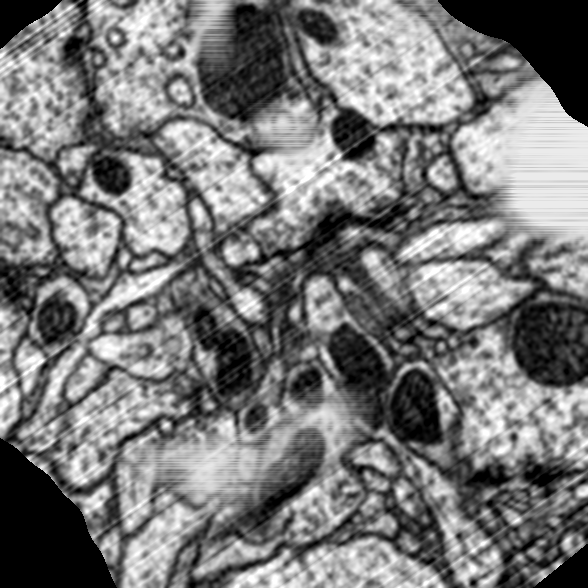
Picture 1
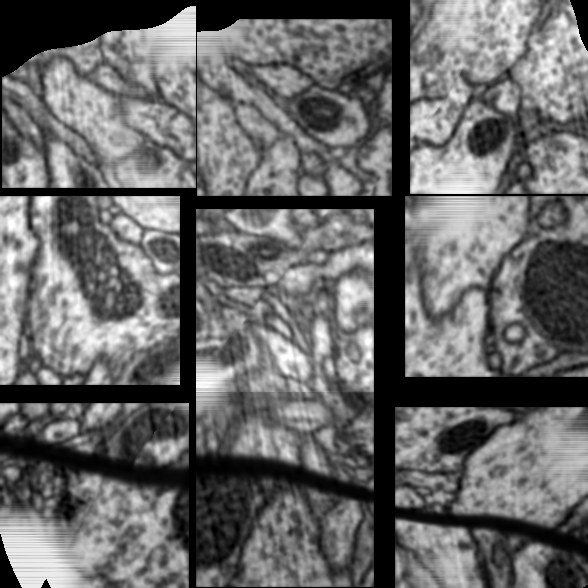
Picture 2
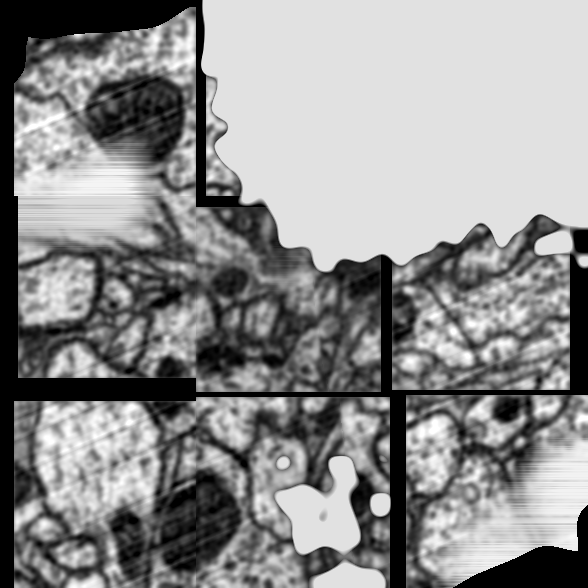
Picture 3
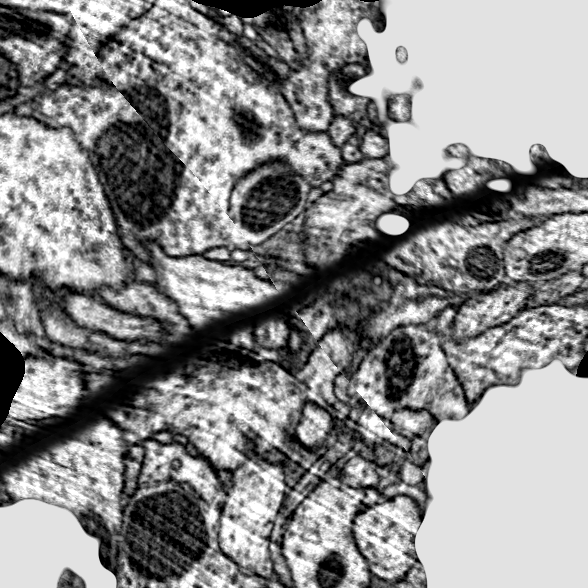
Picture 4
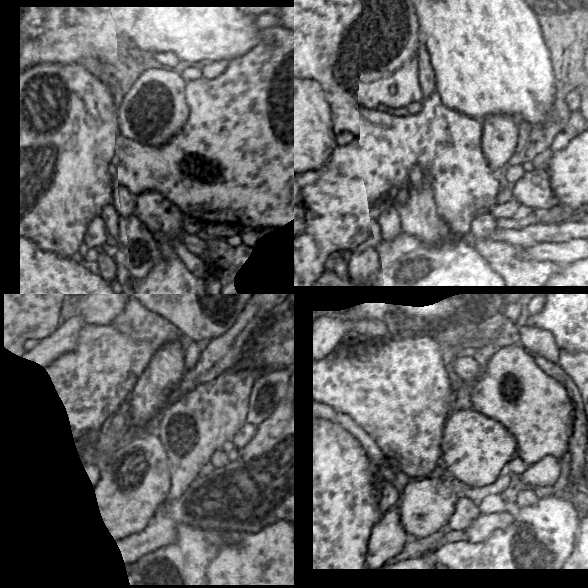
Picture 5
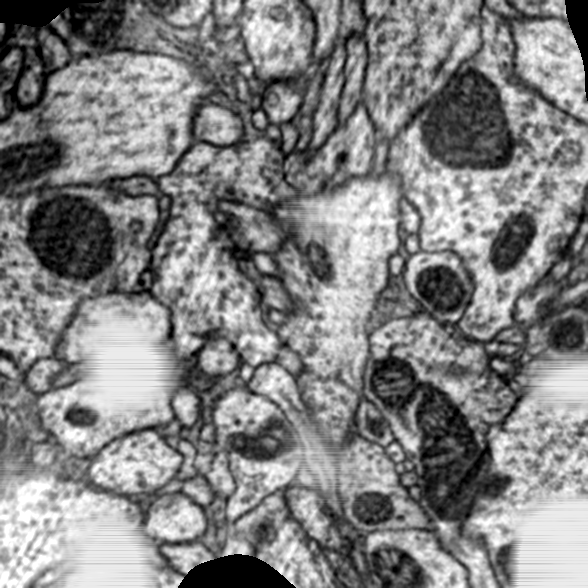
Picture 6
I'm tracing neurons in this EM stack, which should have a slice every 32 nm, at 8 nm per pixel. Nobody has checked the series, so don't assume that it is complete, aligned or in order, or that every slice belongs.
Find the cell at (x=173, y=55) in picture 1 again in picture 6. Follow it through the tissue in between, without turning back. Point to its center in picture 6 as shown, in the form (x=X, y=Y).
(x=50, y=249)

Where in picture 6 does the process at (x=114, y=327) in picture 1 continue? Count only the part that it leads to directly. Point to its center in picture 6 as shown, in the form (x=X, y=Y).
(x=195, y=487)

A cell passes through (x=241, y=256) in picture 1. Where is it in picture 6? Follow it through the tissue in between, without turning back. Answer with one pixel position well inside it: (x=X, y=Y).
(x=219, y=358)

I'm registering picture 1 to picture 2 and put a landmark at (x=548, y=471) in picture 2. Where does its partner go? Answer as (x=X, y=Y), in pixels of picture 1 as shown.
(x=374, y=42)

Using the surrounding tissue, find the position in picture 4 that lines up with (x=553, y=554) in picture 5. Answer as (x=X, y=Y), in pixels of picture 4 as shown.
(x=381, y=359)

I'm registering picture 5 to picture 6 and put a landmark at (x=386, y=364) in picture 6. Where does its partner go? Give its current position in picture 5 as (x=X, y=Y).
(x=57, y=90)

